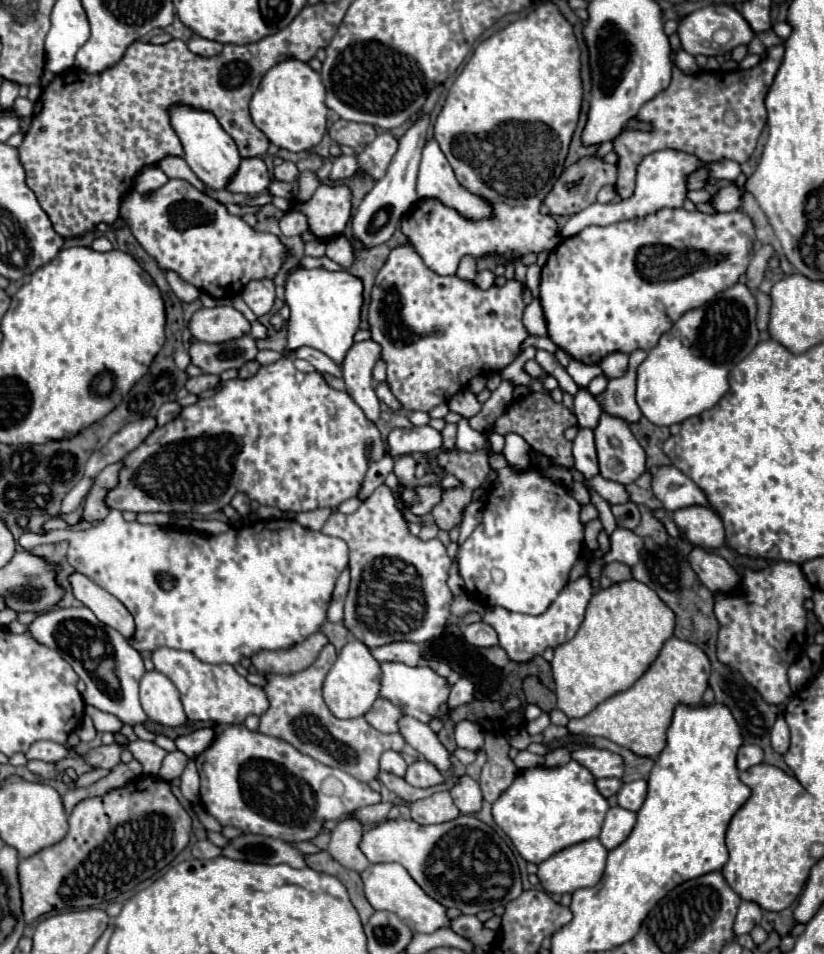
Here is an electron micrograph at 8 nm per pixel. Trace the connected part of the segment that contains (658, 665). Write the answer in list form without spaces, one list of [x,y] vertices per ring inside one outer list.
[[[671,637],[649,671],[631,689],[609,697],[581,719],[569,719],[567,729],[579,737],[605,737],[631,749],[639,757],[657,757],[665,747],[667,727],[671,725],[675,707],[697,707],[701,703],[709,671],[709,659],[697,645]]]

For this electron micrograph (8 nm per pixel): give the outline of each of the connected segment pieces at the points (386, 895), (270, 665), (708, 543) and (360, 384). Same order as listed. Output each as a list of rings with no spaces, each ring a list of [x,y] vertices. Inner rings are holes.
[[[377,863],[367,867],[361,873],[361,879],[365,883],[365,897],[373,905],[373,909],[385,909],[395,913],[399,919],[405,921],[407,927],[411,927],[415,933],[435,933],[441,927],[449,927],[451,921],[447,917],[447,909],[431,899],[405,871],[399,863]]]
[[[317,631],[309,639],[305,639],[303,643],[299,643],[287,651],[275,651],[275,653],[261,651],[251,661],[253,661],[255,669],[263,675],[271,675],[271,673],[291,675],[291,673],[311,667],[327,643],[329,643],[327,637]]]
[[[705,505],[677,509],[673,511],[671,519],[681,531],[681,537],[695,547],[717,549],[725,543],[725,531],[719,515]]]
[[[373,339],[355,343],[343,363],[343,381],[349,397],[363,409],[369,421],[377,421],[381,417],[381,403],[375,395],[375,383],[371,377],[373,365],[381,357],[381,345]]]

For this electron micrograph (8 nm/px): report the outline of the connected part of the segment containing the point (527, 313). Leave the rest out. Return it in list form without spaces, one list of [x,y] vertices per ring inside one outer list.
[[[535,299],[523,311],[523,325],[527,327],[529,335],[547,335],[547,323],[541,311],[541,303]]]

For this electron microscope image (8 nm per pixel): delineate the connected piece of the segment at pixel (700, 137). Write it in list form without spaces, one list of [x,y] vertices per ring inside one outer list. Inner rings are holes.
[[[783,45],[767,49],[767,57],[749,71],[703,71],[699,75],[685,75],[683,71],[673,67],[671,85],[639,109],[637,117],[651,123],[651,131],[623,131],[615,139],[615,151],[619,155],[619,179],[615,185],[617,193],[623,199],[633,195],[637,165],[645,155],[661,149],[679,149],[697,155],[701,161],[731,159],[737,163],[745,163],[745,159],[749,159],[755,151],[757,139],[765,127],[765,95],[781,65],[783,51]],[[729,109],[731,127],[727,121]]]

